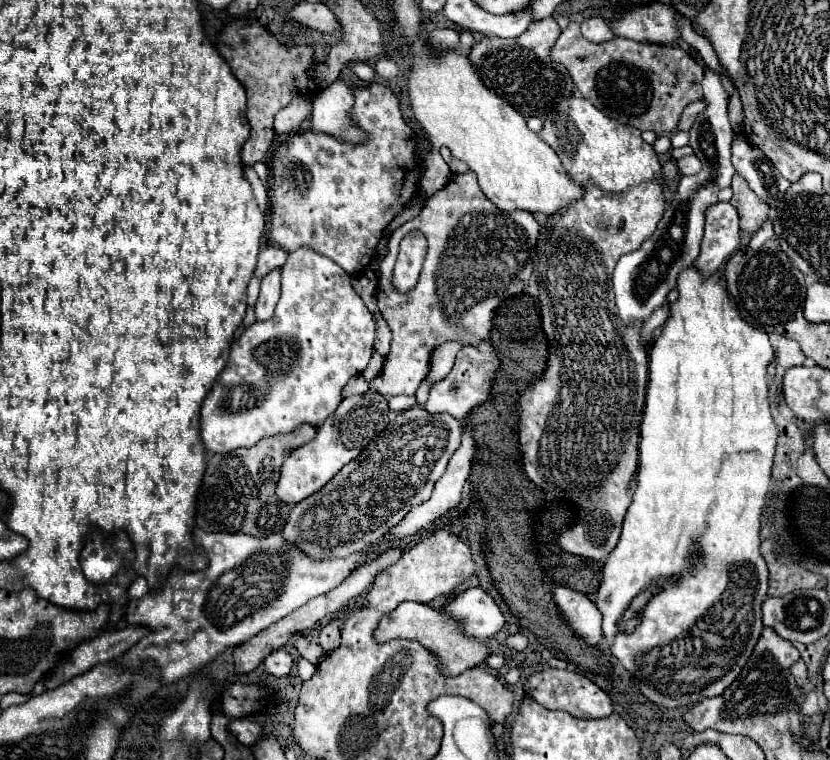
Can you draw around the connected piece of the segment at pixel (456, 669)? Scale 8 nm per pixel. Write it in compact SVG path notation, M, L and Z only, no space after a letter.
M403 602L391 614L381 618L381 622L379 622L377 630L375 630L375 638L379 642L389 642L393 638L417 640L425 648L429 648L431 652L441 656L445 676L459 676L461 672L465 672L465 670L469 670L473 666L485 664L485 660L491 654L489 646L483 640L467 636L461 630L463 630L463 622L451 618L447 612L443 612L439 608L431 608L431 606L419 604L419 602Z

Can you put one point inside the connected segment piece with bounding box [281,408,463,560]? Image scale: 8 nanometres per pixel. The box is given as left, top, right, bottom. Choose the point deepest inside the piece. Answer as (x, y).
(397, 471)

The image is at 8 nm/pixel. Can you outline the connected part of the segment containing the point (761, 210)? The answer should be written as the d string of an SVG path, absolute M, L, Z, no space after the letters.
M735 174L733 182L733 198L731 204L737 208L739 218L741 218L741 232L747 236L753 236L767 220L769 220L769 204L765 204L763 200L759 200L755 196L755 192L751 192L751 188L747 186L747 182Z

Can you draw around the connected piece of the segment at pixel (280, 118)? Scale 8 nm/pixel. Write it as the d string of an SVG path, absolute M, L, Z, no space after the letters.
M297 96L287 108L279 110L275 116L275 132L277 134L293 134L301 130L301 124L311 116L311 100L303 100Z

